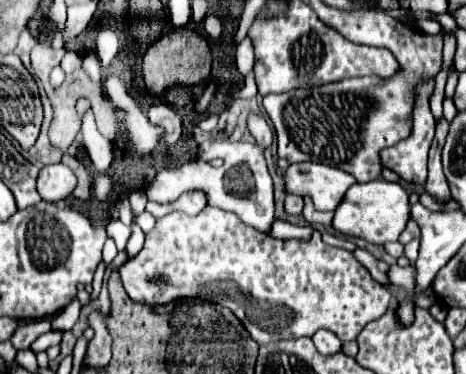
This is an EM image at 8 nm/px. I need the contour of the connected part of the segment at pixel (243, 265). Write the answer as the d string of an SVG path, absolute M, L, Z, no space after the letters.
M206 207L196 217L174 211L158 219L154 229L146 235L142 251L120 267L120 281L132 301L148 303L152 307L184 297L216 301L228 307L260 345L288 337L312 337L318 329L332 331L340 341L354 341L364 325L380 319L394 303L394 295L372 279L368 269L354 257L352 251L324 245L318 231L310 241L274 239L250 225L244 225L244 221L240 221L234 213L216 207Z

